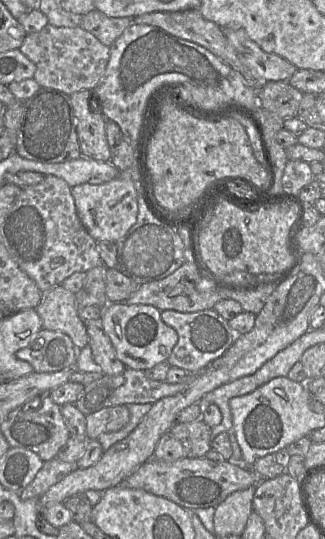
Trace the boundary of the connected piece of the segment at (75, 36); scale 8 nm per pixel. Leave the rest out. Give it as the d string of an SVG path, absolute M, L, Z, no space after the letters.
M47 24L38 32L26 34L19 50L35 64L33 79L39 86L71 95L81 90L93 91L106 69L110 48L80 25L56 27Z

